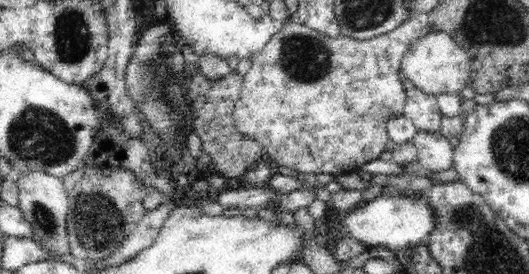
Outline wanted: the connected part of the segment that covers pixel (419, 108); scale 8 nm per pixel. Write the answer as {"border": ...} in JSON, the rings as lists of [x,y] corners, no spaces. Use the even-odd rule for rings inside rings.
{"border":[[[402,74],[400,76],[401,80],[404,81],[406,92],[404,116],[415,123],[418,132],[440,134],[441,120],[444,117],[440,112],[437,100],[430,94],[414,87]]]}

